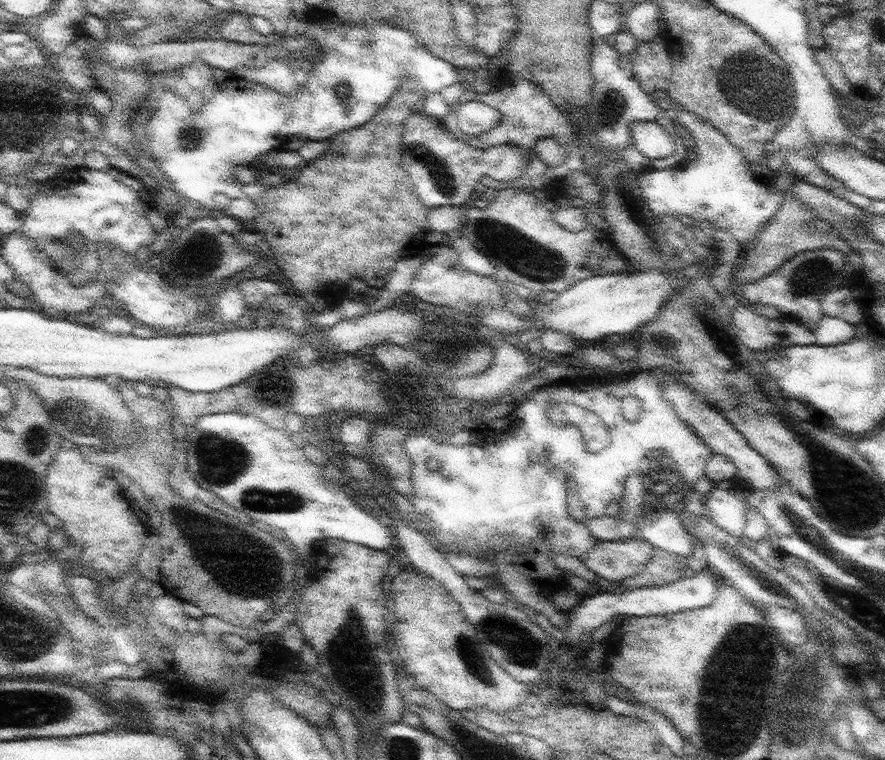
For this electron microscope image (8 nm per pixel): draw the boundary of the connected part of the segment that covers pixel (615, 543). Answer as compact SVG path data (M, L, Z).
M646 539L600 540L587 552L584 564L606 580L626 580L642 572L654 552L654 544Z

